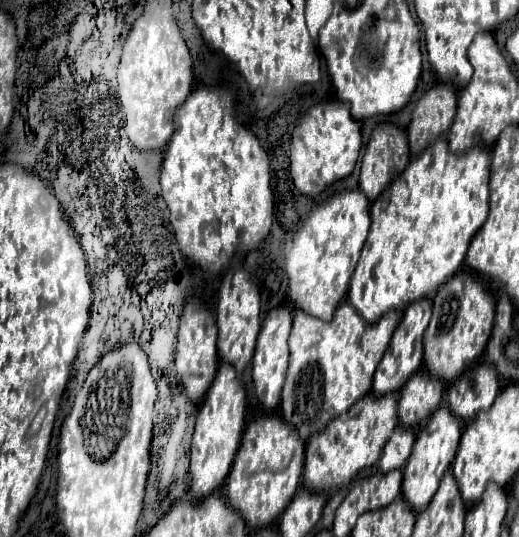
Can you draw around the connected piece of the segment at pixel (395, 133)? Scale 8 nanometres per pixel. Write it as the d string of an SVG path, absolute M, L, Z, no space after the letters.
M379 124L365 148L359 190L373 202L409 162L407 134L393 124Z

